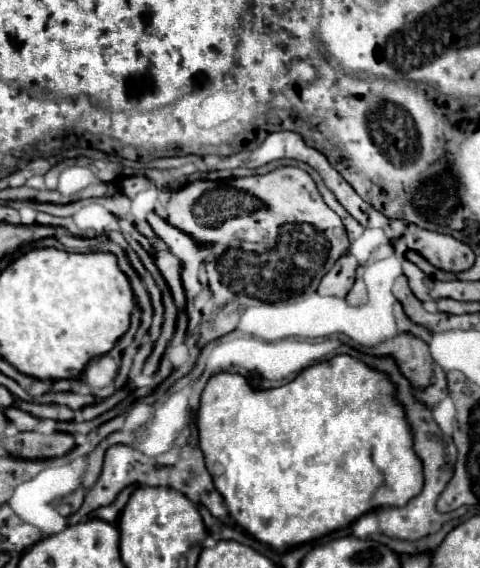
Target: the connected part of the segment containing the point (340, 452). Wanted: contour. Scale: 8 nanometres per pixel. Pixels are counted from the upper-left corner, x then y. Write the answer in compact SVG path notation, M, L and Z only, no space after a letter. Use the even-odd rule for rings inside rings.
M336 355L330 361L316 363L308 369L304 369L294 381L290 381L278 389L254 389L242 375L216 373L208 379L208 383L202 391L196 425L198 425L198 446L204 453L206 469L214 479L214 487L224 497L224 503L226 503L232 519L242 529L246 529L250 535L254 535L260 543L266 543L276 551L284 551L284 549L320 539L344 525L350 525L360 515L368 513L370 509L376 509L382 505L402 507L422 491L422 463L412 449L412 433L406 423L404 409L394 397L394 385L386 379L386 375L368 369L362 361L352 359L348 355ZM238 465L242 465L242 497L238 497L238 485L234 485L234 489L230 489L230 477L234 477L234 473L230 473L230 469L238 469Z

